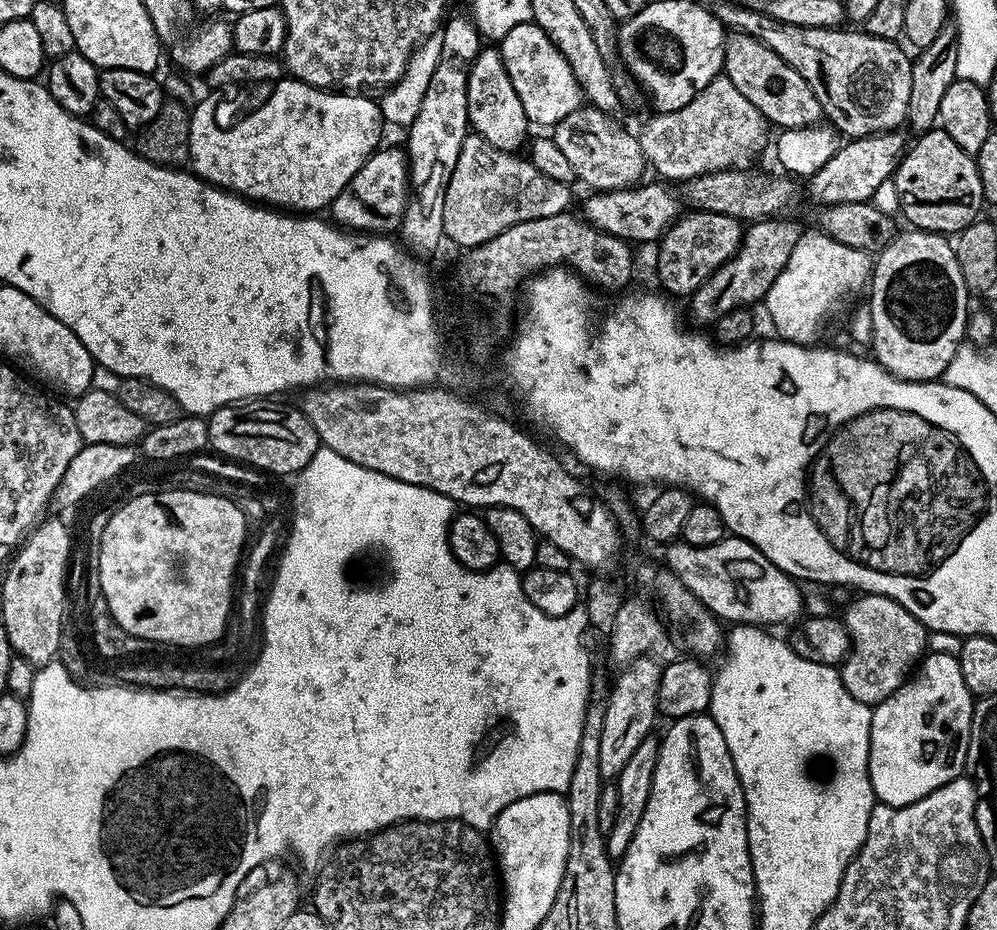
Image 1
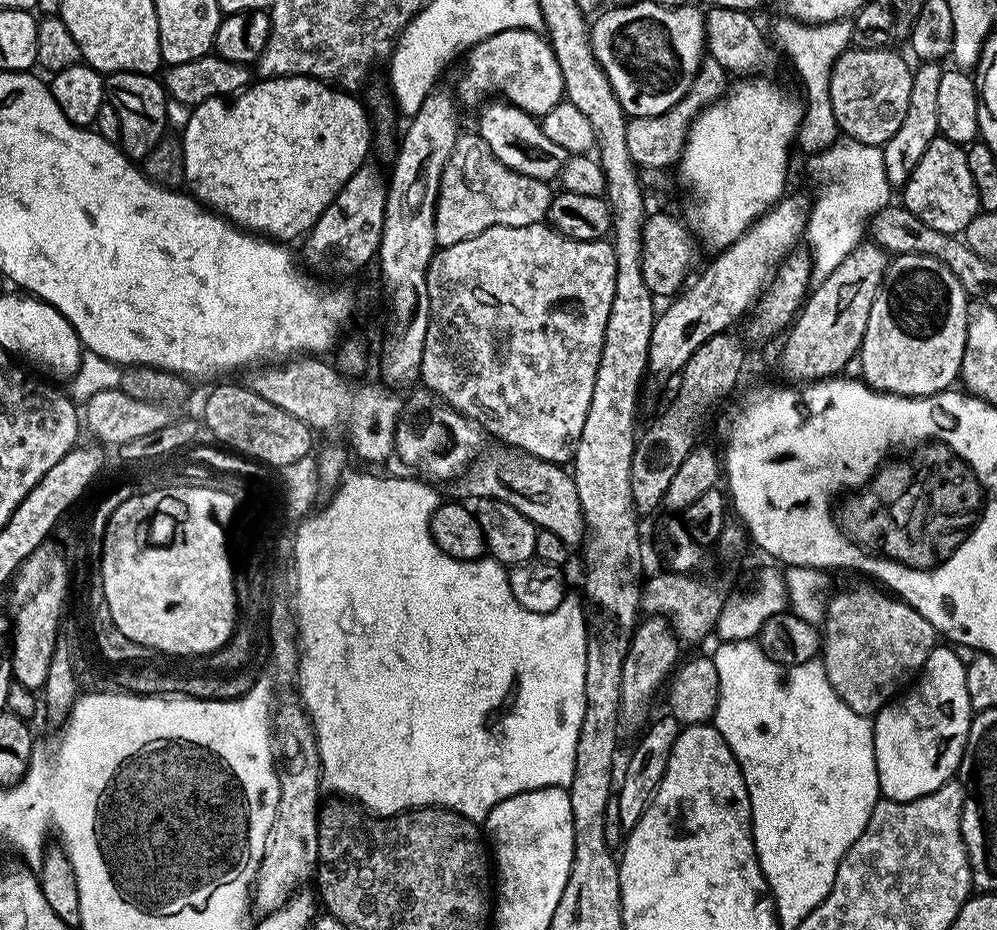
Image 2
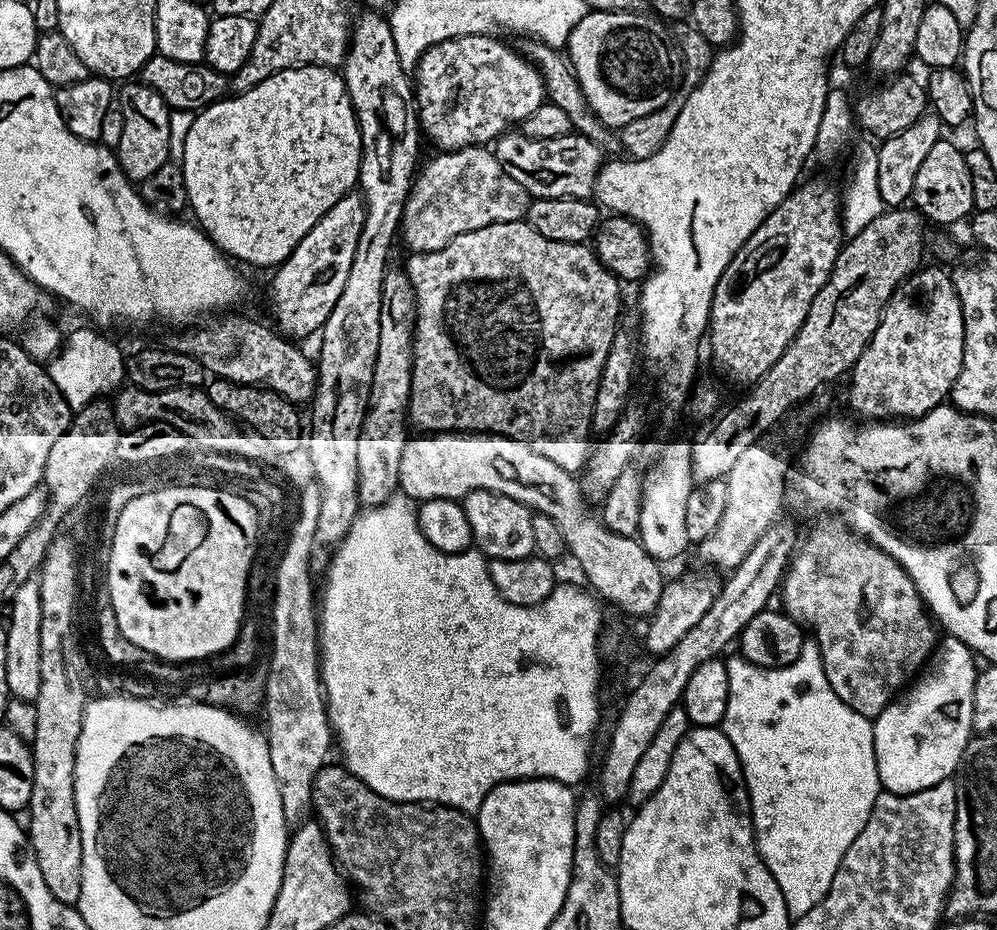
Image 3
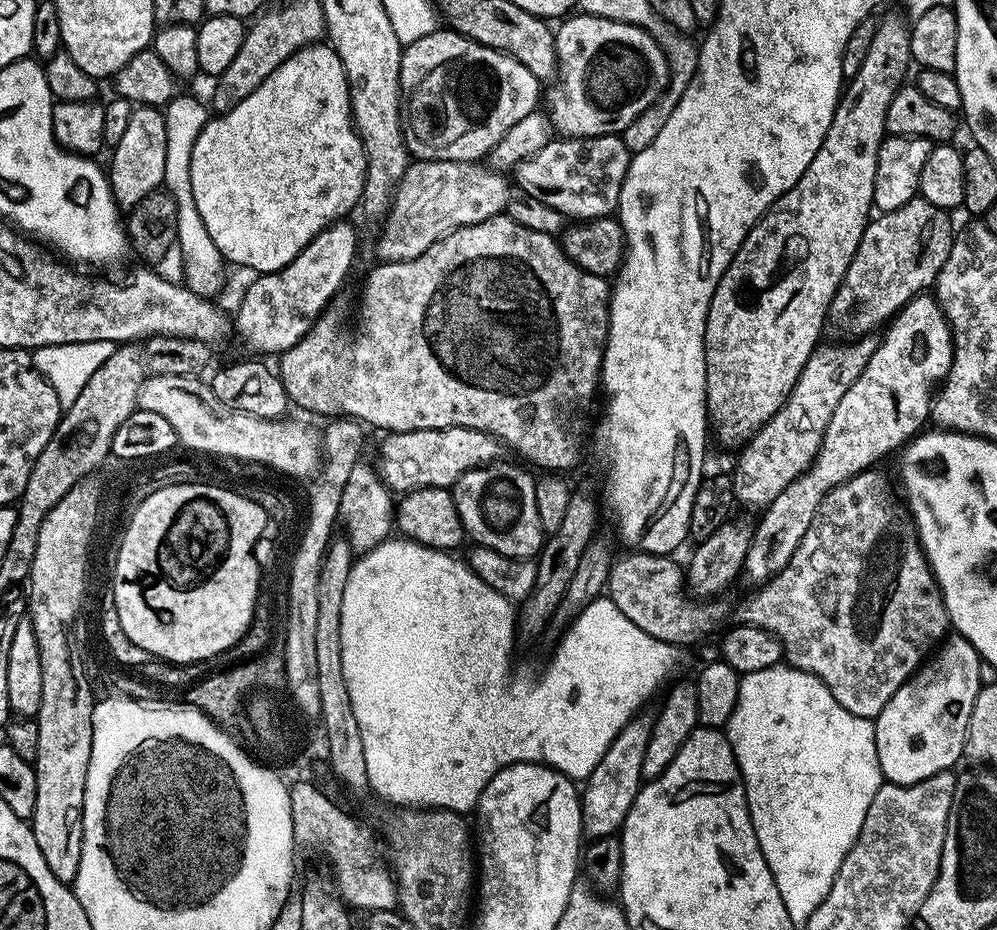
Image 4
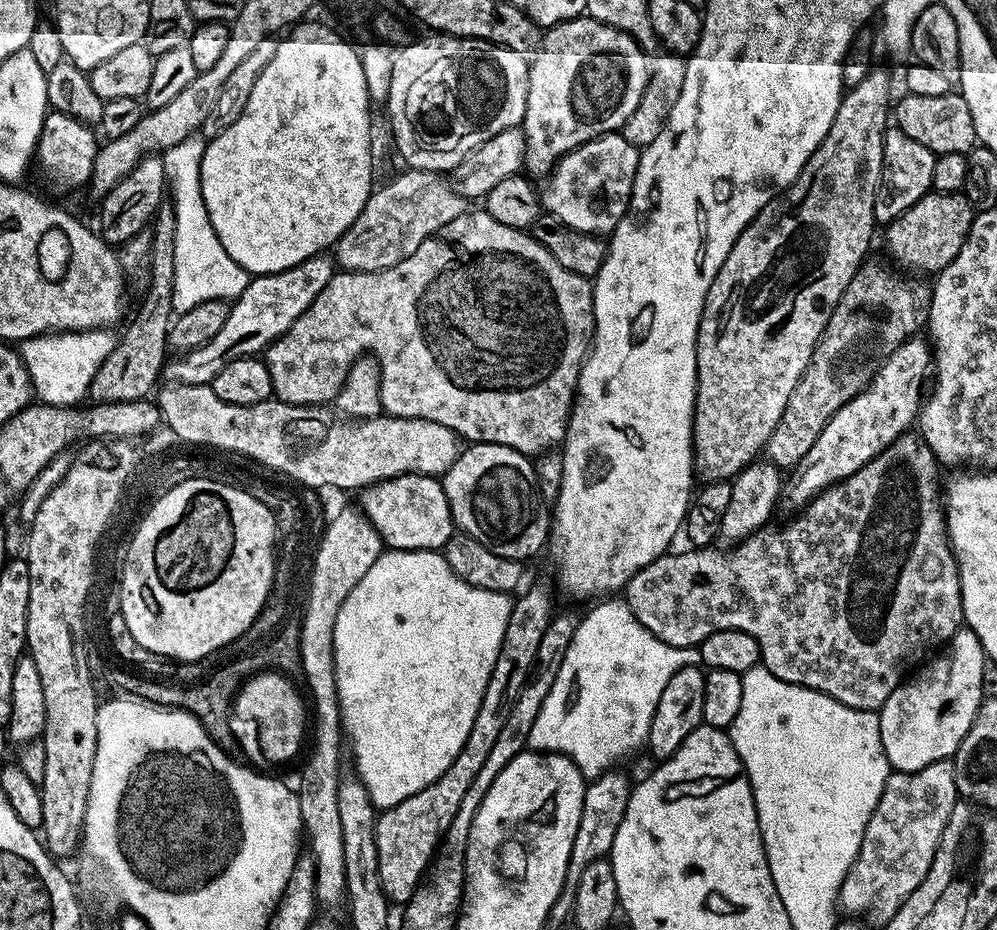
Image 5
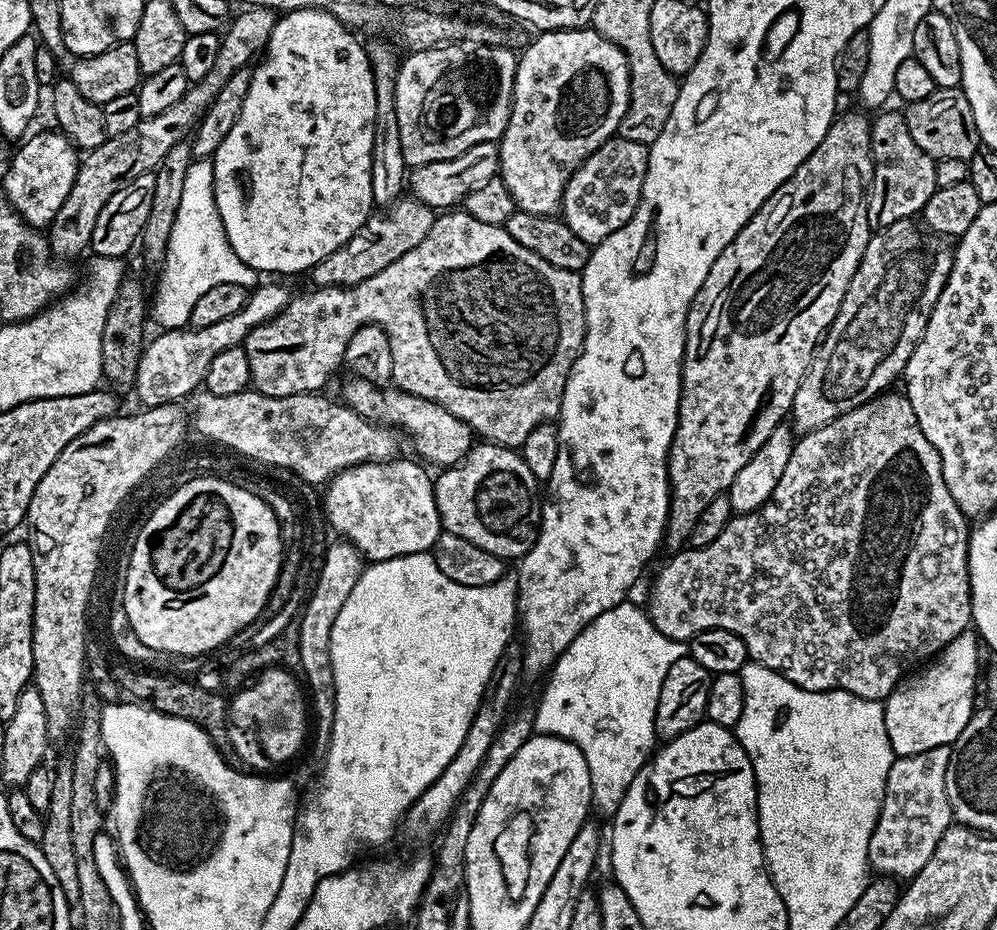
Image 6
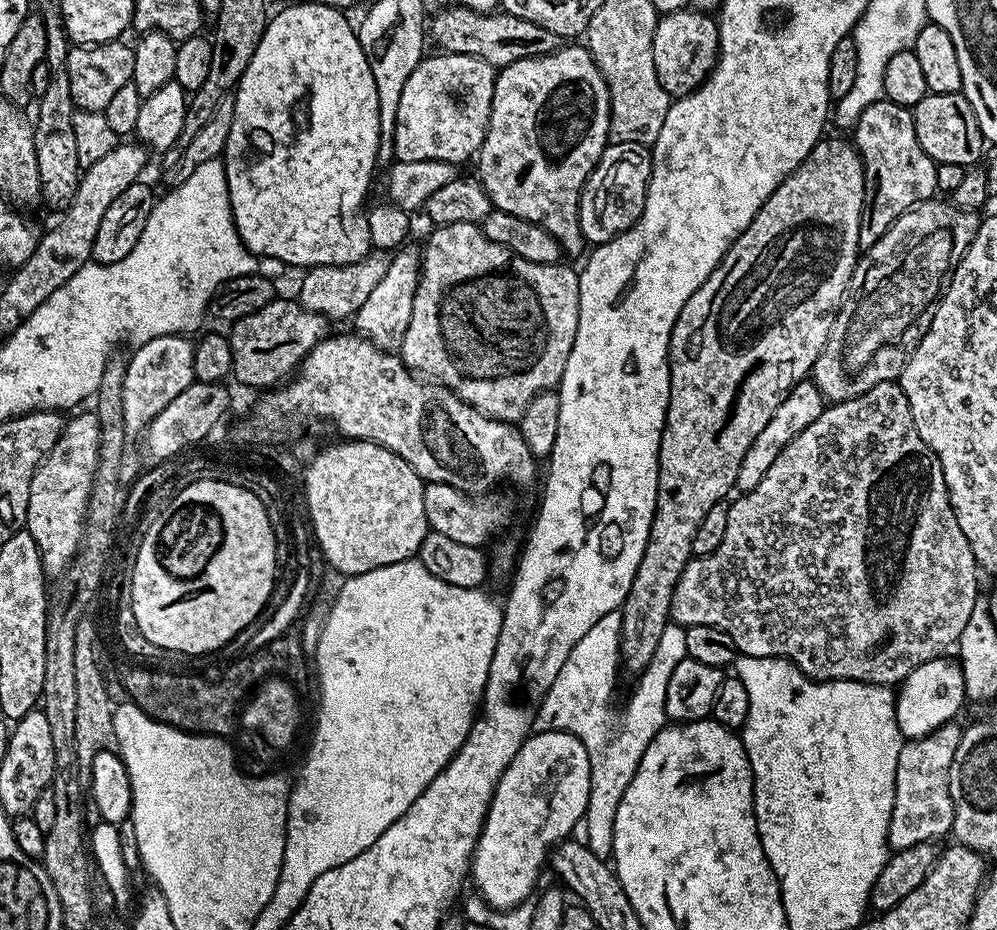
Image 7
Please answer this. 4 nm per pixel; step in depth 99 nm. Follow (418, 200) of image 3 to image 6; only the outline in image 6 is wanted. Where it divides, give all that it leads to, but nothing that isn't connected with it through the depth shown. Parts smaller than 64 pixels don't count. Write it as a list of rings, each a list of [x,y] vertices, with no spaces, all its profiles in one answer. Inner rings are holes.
[[[411,198],[397,200],[387,209],[387,212],[388,216],[379,216],[379,214],[369,216],[358,235],[350,238],[350,242],[346,242],[338,250],[334,250],[330,258],[322,258],[322,262],[315,264],[310,273],[310,279],[313,280],[311,283],[316,286],[360,284],[366,278],[386,270],[386,266],[402,258],[406,250],[414,250],[414,246],[418,246],[418,242],[426,238],[434,219],[433,209]]]

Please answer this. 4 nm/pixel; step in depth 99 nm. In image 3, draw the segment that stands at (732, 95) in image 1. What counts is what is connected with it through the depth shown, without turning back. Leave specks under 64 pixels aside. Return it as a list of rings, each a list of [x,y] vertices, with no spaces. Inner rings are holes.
[[[680,22],[675,25],[674,43],[678,49],[679,59],[682,61],[680,87],[676,89],[670,102],[666,102],[666,106],[658,106],[658,110],[654,110],[642,118],[634,118],[634,122],[626,122],[626,126],[619,129],[620,146],[625,157],[633,160],[650,158],[650,154],[654,154],[664,145],[674,122],[678,122],[678,114],[682,114],[682,106],[686,102],[688,94],[699,86],[708,72],[708,67],[712,65],[714,46],[710,42],[706,42],[706,38],[702,38],[702,34],[698,34],[698,30],[693,28],[691,23]]]

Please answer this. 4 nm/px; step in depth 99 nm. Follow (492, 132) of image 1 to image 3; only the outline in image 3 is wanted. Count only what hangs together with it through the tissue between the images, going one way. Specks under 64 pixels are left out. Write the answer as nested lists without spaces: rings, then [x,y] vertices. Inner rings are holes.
[[[509,130],[495,141],[494,151],[502,170],[526,189],[529,197],[587,200],[595,193],[602,167],[602,149],[590,138],[569,134],[553,140],[531,140],[523,131]]]

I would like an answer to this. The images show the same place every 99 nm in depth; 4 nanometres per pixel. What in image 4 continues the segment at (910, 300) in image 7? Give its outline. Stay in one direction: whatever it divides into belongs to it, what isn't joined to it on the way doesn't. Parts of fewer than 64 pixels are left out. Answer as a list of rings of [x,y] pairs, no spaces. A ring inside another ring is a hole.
[[[856,338],[851,342],[840,342],[844,344],[824,342],[813,350],[784,405],[743,445],[739,453],[736,472],[731,473],[732,491],[739,503],[741,500],[755,510],[767,508],[778,494],[782,494],[782,490],[786,490],[786,486],[790,486],[790,482],[798,479],[812,465],[826,434],[826,426],[830,426],[830,418],[834,418],[834,410],[838,402],[842,402],[842,394],[854,386],[858,374],[862,374],[872,356],[874,344],[870,341],[868,338]]]

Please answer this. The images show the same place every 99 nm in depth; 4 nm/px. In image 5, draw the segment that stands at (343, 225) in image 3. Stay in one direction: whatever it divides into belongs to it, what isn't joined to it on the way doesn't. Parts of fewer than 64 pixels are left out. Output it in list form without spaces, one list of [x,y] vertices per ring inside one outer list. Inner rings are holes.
[[[331,255],[311,256],[285,272],[274,272],[271,276],[256,276],[249,279],[246,290],[229,307],[226,322],[222,322],[222,330],[210,338],[202,346],[177,355],[167,361],[162,373],[167,383],[174,384],[206,384],[212,380],[230,362],[243,356],[256,356],[263,353],[268,345],[274,343],[301,314],[308,309],[310,302],[322,294],[322,290],[330,282],[334,274],[334,260]]]

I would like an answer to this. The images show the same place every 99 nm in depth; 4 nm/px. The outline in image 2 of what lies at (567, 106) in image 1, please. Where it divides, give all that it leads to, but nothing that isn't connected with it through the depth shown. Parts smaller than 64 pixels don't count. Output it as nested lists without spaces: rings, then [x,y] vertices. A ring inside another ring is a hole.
[[[531,28],[502,30],[502,34],[494,34],[472,45],[466,53],[466,59],[464,73],[454,87],[455,95],[463,107],[465,104],[475,109],[497,96],[528,112],[533,118],[543,118],[565,99],[558,58],[554,58],[554,50],[539,31]]]

